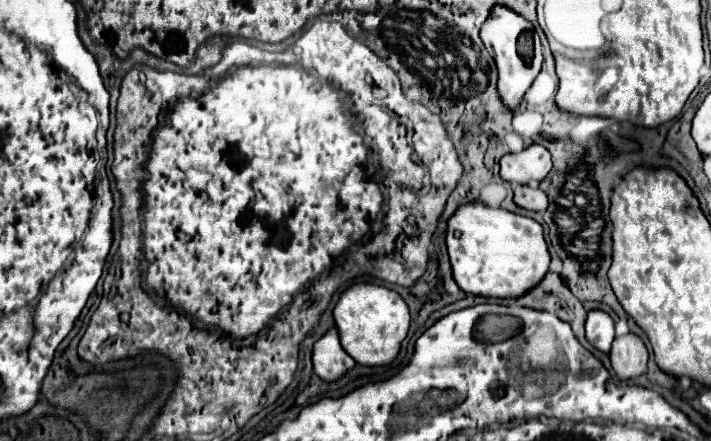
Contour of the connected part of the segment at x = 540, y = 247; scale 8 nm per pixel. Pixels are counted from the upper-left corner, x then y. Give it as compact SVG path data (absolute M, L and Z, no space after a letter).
M481 202L461 204L447 222L445 244L453 278L467 294L489 298L523 296L549 270L551 258L541 224L505 208L491 208Z

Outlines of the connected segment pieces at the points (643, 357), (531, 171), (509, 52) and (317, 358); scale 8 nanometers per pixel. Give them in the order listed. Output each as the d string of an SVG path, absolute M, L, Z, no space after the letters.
M631 332L625 336L615 336L609 356L619 380L629 380L647 372L647 348L643 340Z
M531 144L521 152L509 152L501 158L501 178L515 184L537 184L551 170L551 154L541 144Z
M495 6L491 10L491 16L487 18L487 22L481 28L481 40L485 44L485 48L489 50L489 54L493 56L497 70L499 70L499 80L497 80L497 90L501 96L501 102L505 104L507 110L515 110L521 100L523 94L529 90L529 86L533 84L533 80L537 78L541 64L543 64L543 48L541 48L541 40L535 34L533 26L519 14L515 14L513 10L505 8L505 6Z
M337 328L327 330L313 344L313 368L319 378L323 378L327 382L337 380L353 366L355 366L355 360L343 350Z

